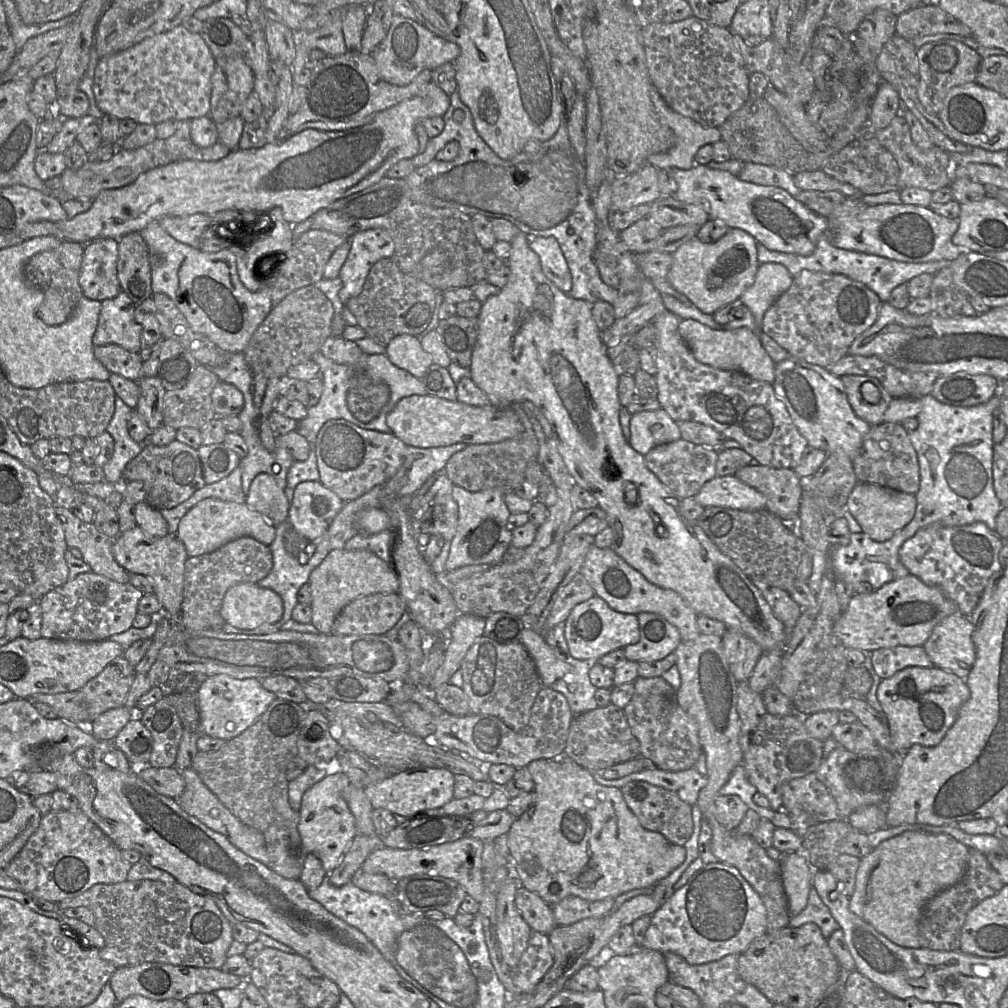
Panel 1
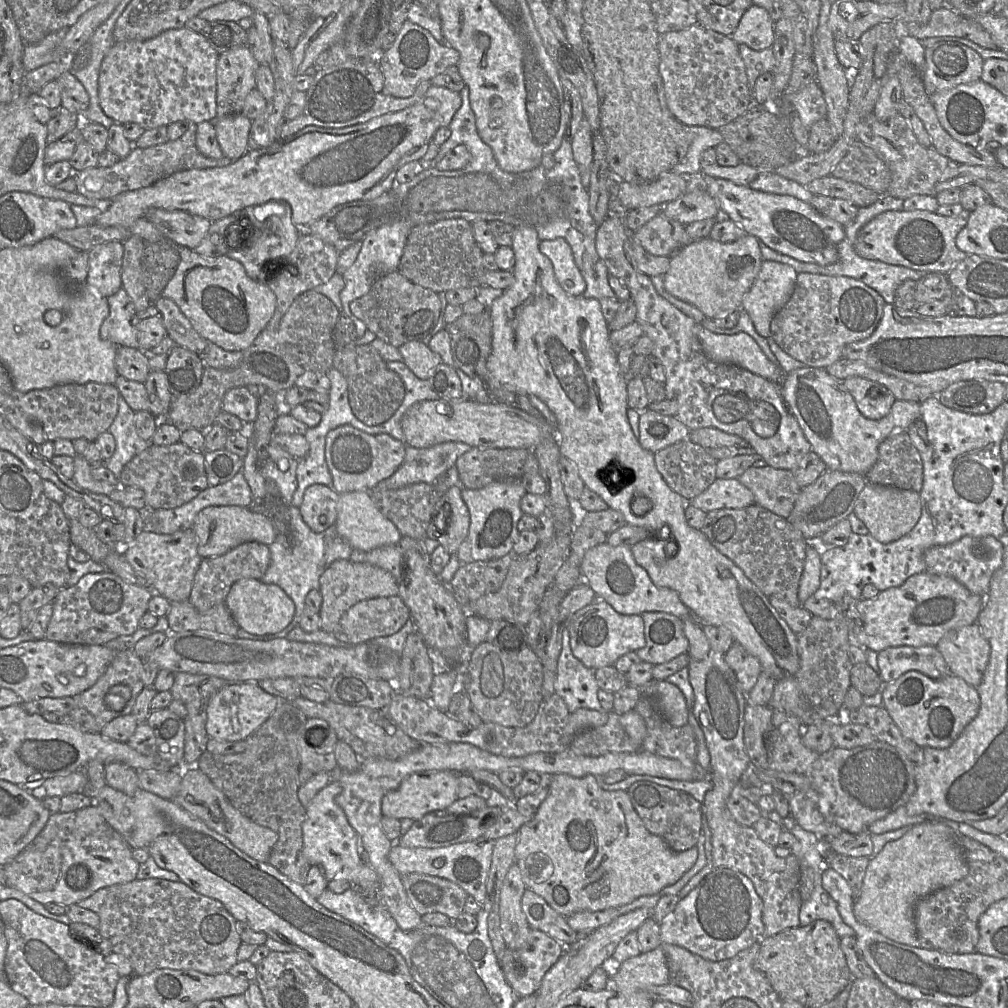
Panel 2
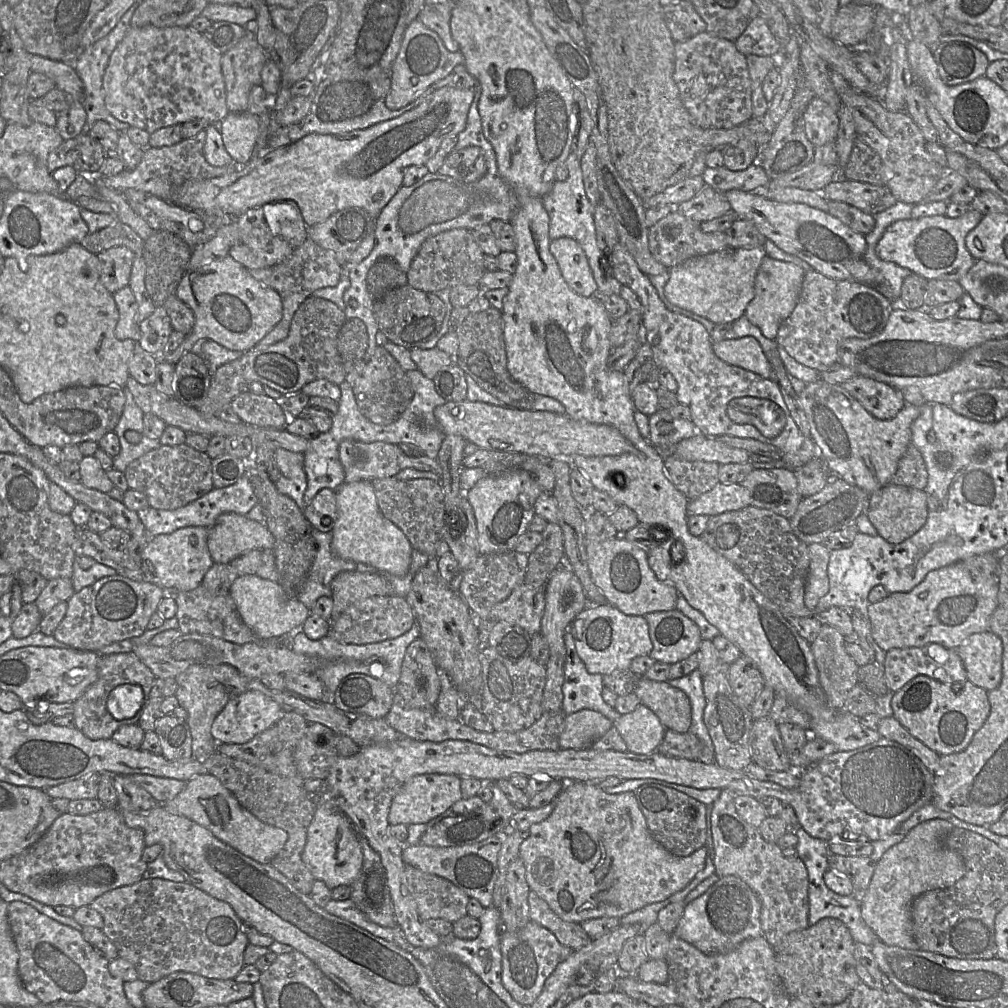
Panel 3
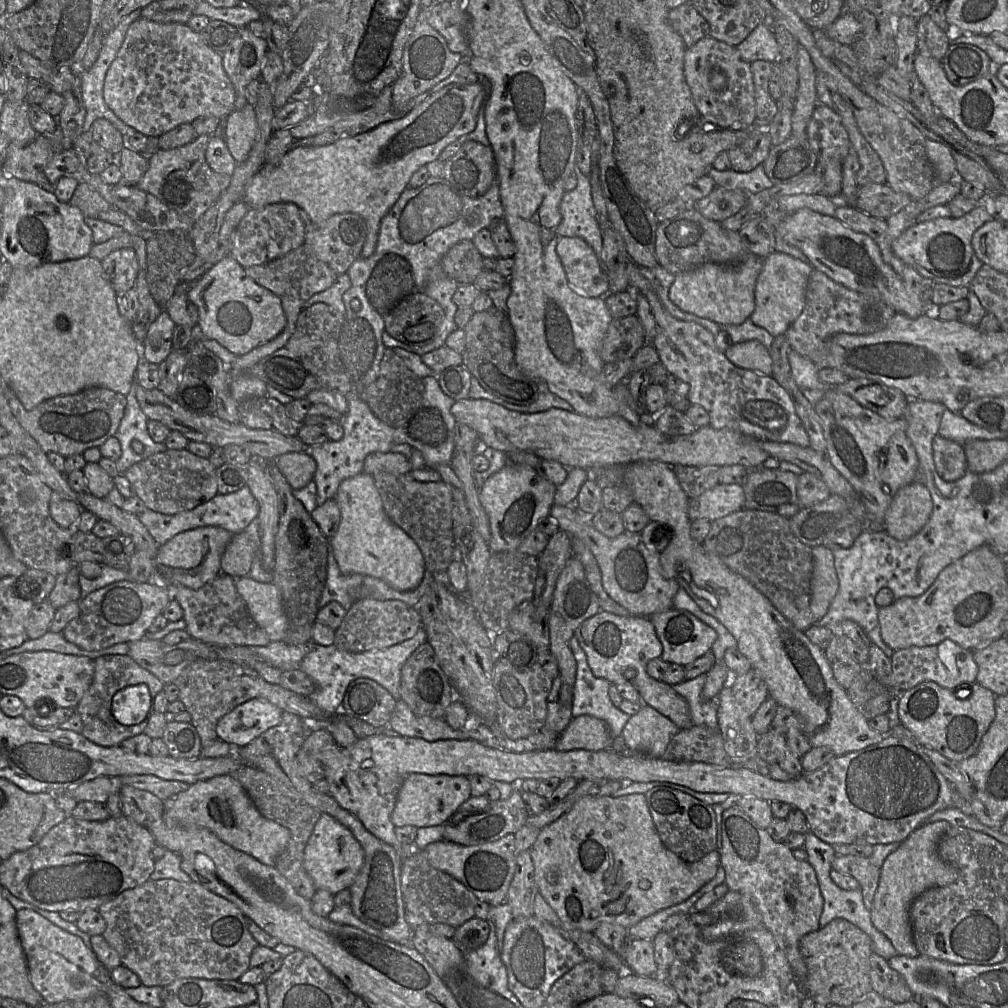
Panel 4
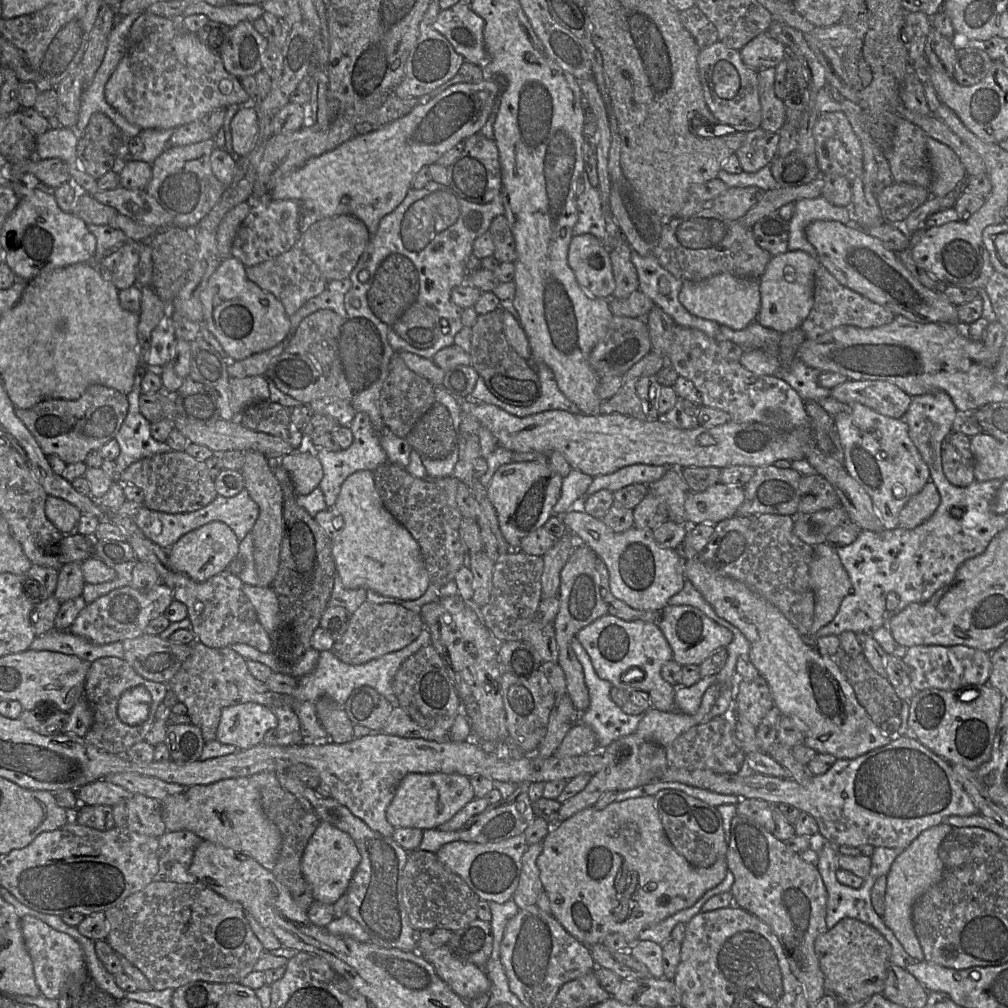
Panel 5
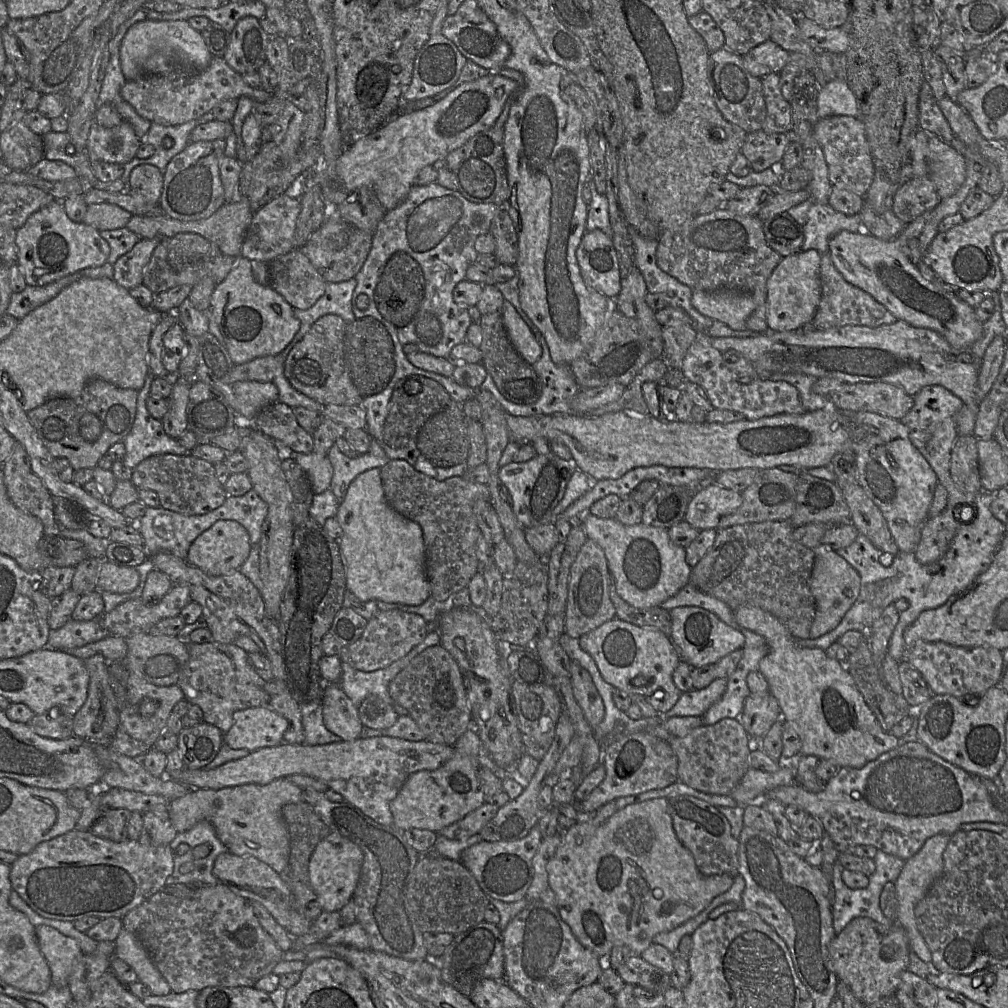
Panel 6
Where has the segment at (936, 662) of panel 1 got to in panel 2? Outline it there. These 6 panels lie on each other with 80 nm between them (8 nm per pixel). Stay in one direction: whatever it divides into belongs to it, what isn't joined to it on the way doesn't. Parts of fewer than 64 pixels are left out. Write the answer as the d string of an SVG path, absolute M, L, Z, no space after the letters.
M976 623L948 631L935 647L952 675L975 688L981 683L990 645Z

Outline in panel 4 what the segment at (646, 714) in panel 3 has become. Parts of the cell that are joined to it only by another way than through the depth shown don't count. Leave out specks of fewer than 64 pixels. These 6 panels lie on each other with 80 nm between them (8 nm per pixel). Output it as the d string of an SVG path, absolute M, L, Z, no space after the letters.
M648 705L630 716L621 737L626 746L636 752L661 757L671 738L680 731L670 719Z

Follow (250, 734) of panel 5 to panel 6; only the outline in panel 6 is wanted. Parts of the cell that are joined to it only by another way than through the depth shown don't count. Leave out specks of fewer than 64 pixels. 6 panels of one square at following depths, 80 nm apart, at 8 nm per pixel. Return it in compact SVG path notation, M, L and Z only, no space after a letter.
M269 706L238 710L233 714L231 728L224 734L224 743L233 749L253 752L283 743L287 728L287 719Z

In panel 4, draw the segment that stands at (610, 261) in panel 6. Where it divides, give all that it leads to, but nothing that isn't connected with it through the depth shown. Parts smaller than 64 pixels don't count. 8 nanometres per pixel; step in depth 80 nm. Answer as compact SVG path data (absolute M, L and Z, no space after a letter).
M562 237L556 252L571 287L589 297L605 297L609 281L592 247L579 237Z

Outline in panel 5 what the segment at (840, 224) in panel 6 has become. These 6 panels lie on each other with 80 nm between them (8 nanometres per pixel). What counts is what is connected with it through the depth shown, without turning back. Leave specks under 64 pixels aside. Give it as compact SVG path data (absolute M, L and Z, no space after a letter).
M823 196L800 199L794 203L794 213L789 220L788 251L804 251L816 256L816 251L805 236L806 227L818 220L838 221L848 226L855 224L850 208L835 206Z

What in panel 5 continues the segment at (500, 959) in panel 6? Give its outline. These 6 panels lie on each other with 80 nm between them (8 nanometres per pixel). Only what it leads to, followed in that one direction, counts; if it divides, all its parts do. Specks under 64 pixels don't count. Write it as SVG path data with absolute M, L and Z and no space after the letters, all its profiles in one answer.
M478 918L471 921L463 928L453 932L448 946L459 959L483 968L493 949L490 922Z

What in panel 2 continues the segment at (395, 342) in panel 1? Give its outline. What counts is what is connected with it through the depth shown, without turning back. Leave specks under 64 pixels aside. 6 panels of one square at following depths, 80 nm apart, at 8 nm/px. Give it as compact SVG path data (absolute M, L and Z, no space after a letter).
M419 341L400 346L402 362L421 380L428 380L432 371L442 363L441 357Z

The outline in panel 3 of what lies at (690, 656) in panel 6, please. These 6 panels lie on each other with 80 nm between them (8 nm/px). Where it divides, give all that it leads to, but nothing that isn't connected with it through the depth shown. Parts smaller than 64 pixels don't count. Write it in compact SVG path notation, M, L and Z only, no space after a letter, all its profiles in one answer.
M679 610L648 613L645 619L653 648L649 656L669 665L698 652L703 640L699 627Z

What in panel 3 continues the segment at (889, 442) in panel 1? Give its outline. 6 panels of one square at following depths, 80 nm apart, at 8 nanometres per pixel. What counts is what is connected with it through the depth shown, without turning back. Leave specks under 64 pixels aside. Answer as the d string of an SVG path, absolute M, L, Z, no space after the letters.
M912 443L899 459L890 484L924 490L927 484L926 466L921 453Z

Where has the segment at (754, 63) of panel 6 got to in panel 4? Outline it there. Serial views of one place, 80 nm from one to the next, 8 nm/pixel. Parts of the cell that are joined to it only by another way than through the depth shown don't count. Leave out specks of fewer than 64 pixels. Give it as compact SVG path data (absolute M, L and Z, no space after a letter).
M768 23L759 24L736 49L749 64L757 60L776 63L780 57L778 42Z

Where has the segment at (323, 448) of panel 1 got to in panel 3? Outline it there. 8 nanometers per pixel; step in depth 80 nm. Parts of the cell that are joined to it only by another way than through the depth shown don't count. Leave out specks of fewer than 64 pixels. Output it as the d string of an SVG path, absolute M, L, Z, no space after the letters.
M354 439L343 440L339 445L339 458L345 472L345 482L369 480L392 477L401 470L414 468L420 471L430 471L441 477L441 467L434 458L425 455L418 457L408 456L399 445L385 442L365 443Z

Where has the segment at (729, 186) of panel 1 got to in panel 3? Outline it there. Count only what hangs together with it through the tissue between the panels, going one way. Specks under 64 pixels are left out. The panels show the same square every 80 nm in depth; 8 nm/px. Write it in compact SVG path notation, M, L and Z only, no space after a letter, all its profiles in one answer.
M728 190L724 193L739 219L752 222L766 239L782 251L807 262L815 271L836 280L850 280L877 289L881 275L864 260L866 234L851 230L827 212L802 203L781 203L765 196Z

